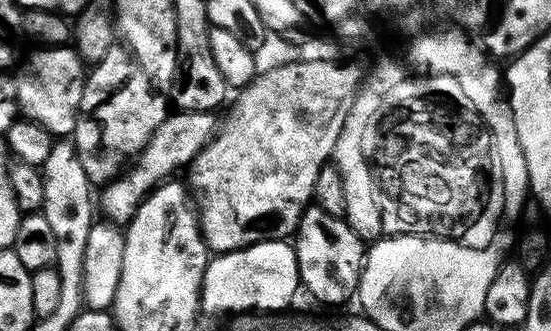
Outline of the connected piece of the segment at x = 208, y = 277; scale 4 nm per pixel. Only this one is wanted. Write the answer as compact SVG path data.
M266 238L254 241L240 249L229 250L226 253L212 256L212 260L204 266L200 282L200 306L206 314L217 310L248 307L281 307L282 304L291 301L297 294L299 284L294 265L294 258L289 245L282 238Z

